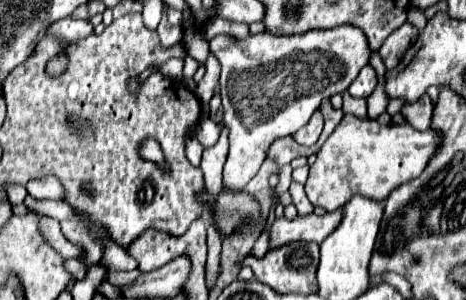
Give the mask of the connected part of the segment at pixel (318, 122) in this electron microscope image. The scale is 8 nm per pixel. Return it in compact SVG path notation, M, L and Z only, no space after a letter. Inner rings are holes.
M320 109L312 115L312 119L308 121L308 125L304 125L298 133L294 133L294 141L298 141L300 145L314 145L322 133L324 127L324 119Z

